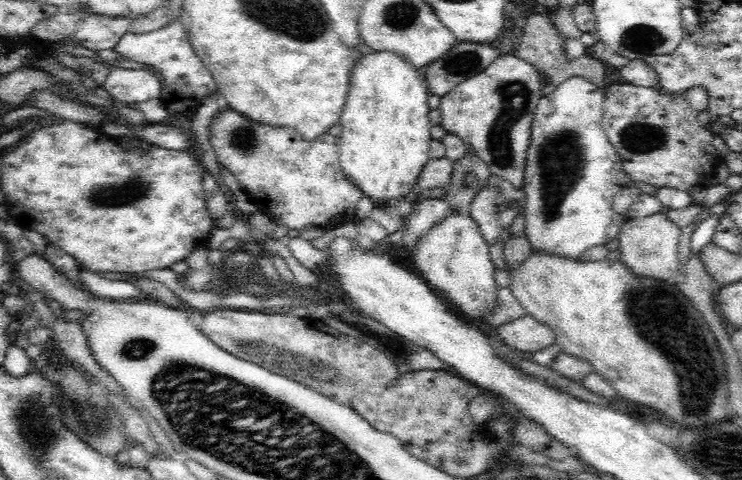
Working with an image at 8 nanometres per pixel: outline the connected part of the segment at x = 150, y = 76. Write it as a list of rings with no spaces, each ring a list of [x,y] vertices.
[[[110,67],[106,80],[101,87],[120,102],[146,102],[152,98],[160,98],[161,83],[154,72],[148,69],[124,69]]]

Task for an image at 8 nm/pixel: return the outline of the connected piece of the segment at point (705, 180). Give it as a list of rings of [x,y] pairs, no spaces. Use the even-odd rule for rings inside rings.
[[[625,82],[610,85],[605,89],[601,128],[621,157],[623,169],[628,173],[631,183],[645,182],[657,188],[669,186],[684,191],[694,188],[700,195],[713,186],[710,180],[720,157],[712,146],[715,134],[700,123],[698,113],[690,107],[682,94],[666,93],[659,87],[640,87]]]

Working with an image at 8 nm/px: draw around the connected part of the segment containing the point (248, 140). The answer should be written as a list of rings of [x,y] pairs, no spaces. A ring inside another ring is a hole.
[[[223,105],[212,122],[209,141],[220,166],[225,166],[243,184],[274,221],[300,230],[357,220],[354,212],[364,194],[347,180],[339,161],[339,137],[332,133],[306,140],[295,128],[260,124]]]

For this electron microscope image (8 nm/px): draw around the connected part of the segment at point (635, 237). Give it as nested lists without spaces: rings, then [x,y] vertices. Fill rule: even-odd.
[[[662,211],[644,218],[629,219],[621,226],[617,236],[622,263],[638,277],[674,281],[682,266],[678,261],[679,236],[680,227],[670,222]]]

